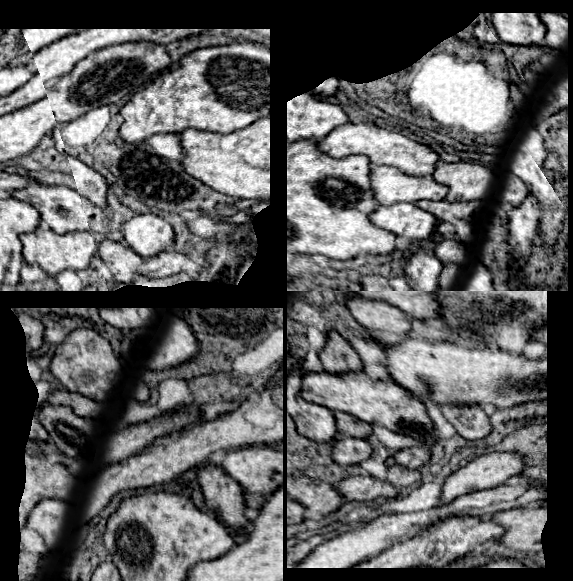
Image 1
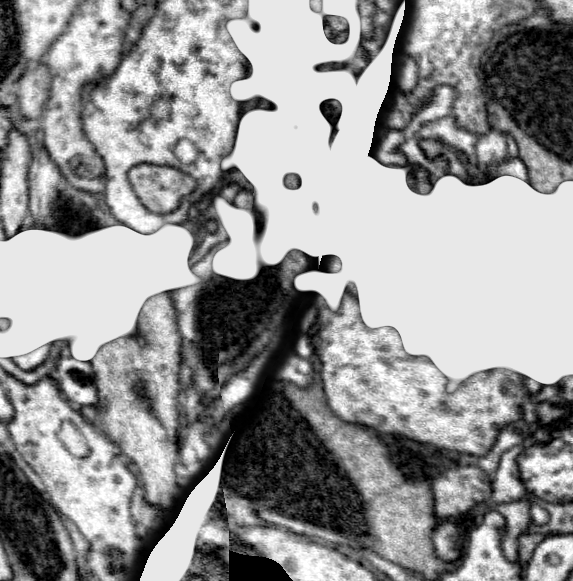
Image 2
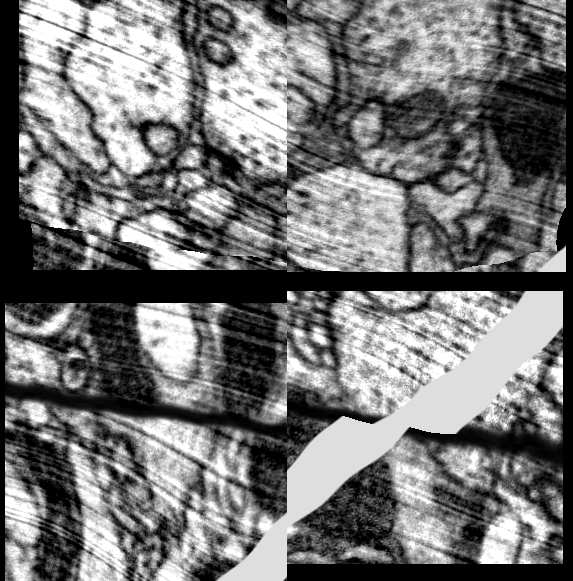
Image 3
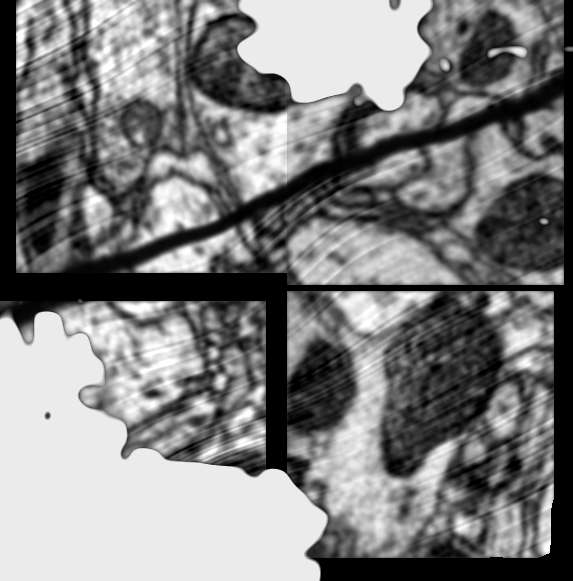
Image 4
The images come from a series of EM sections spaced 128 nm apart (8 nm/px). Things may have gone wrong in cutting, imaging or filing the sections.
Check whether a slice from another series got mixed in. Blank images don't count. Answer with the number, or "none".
1

